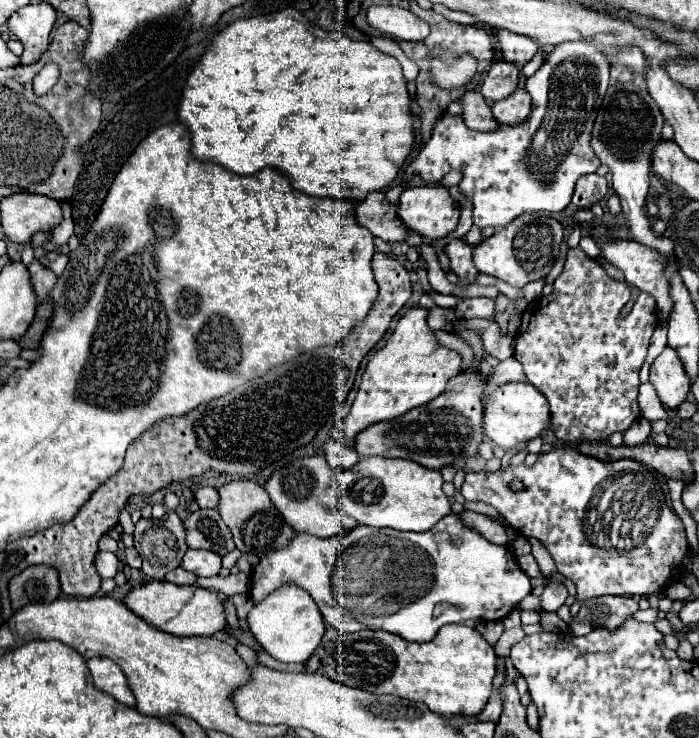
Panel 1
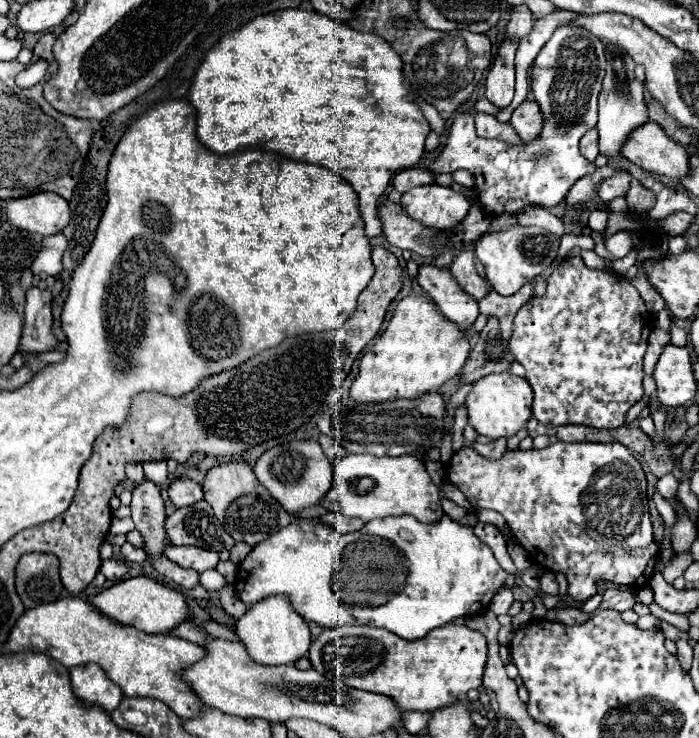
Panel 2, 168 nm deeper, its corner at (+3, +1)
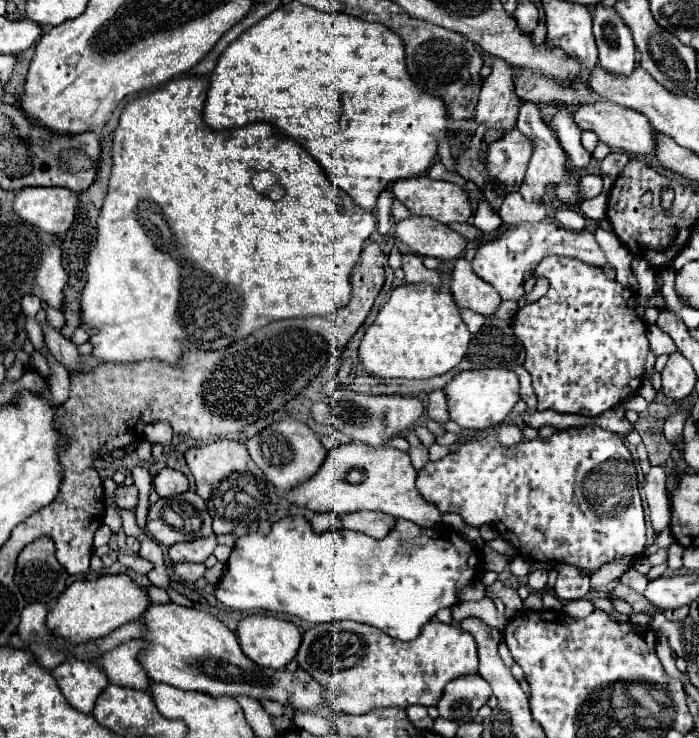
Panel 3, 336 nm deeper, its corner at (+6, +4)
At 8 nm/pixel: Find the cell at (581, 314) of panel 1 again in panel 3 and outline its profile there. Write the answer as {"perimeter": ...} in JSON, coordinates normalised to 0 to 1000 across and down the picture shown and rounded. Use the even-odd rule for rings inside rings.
{"perimeter":[[[783,347],[765,371],[785,379],[785,401],[742,417],[734,450],[754,477],[748,499],[763,512],[768,556],[854,566],[894,545],[923,512],[926,439],[911,428],[908,396],[866,377],[860,363],[817,350]]]}

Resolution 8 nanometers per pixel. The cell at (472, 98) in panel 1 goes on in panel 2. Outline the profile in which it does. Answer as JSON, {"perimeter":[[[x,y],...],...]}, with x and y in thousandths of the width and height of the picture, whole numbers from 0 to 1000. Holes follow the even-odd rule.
{"perimeter":[[[681,153],[681,178],[692,188],[715,188],[727,196],[744,196],[747,194],[744,186],[738,183],[738,178],[727,167],[715,167],[712,161],[707,161],[707,156]]]}

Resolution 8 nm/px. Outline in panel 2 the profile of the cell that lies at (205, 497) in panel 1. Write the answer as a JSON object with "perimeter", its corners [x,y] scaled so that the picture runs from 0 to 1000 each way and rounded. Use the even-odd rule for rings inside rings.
{"perimeter":[[[260,646],[260,649],[252,649],[240,657],[240,673],[243,679],[252,684],[252,687],[266,687],[266,684],[278,684],[280,679],[289,676],[289,657],[269,649],[269,646]]]}

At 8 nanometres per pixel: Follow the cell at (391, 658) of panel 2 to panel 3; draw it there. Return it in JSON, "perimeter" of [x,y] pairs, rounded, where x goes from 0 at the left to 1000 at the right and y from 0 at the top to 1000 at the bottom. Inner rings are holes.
{"perimeter":[[[491,840],[491,843],[454,846],[451,851],[442,851],[436,856],[425,894],[428,902],[436,905],[451,921],[465,927],[471,957],[479,965],[496,965],[496,967],[525,967],[542,959],[579,959],[585,954],[622,957],[637,927],[660,916],[680,913],[685,900],[677,862],[648,846],[634,846],[634,843],[614,843],[602,854],[602,862],[588,870],[571,870],[545,856],[542,851],[514,843]]]}

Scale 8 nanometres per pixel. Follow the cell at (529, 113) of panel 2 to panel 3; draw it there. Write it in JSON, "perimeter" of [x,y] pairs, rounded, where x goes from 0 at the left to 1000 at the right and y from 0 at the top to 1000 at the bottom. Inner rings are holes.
{"perimeter":[[[751,138],[742,149],[742,157],[740,157],[740,176],[751,179],[751,184],[757,190],[763,190],[763,209],[760,209],[760,217],[757,217],[757,225],[754,225],[754,236],[751,236],[751,244],[742,255],[745,266],[754,271],[754,274],[774,274],[777,271],[777,263],[780,263],[780,252],[783,249],[794,249],[797,252],[797,268],[811,274],[811,276],[828,276],[825,271],[825,244],[814,238],[811,233],[811,211],[808,206],[803,203],[791,176],[777,165],[774,160],[774,152],[771,152],[771,144],[768,141],[757,141]]]}

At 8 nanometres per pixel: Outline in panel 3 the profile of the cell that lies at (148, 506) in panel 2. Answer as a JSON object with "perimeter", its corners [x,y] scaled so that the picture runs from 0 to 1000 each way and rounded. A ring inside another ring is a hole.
{"perimeter":[[[170,659],[167,664],[167,683],[182,691],[193,691],[199,683],[199,664],[193,659]]]}

